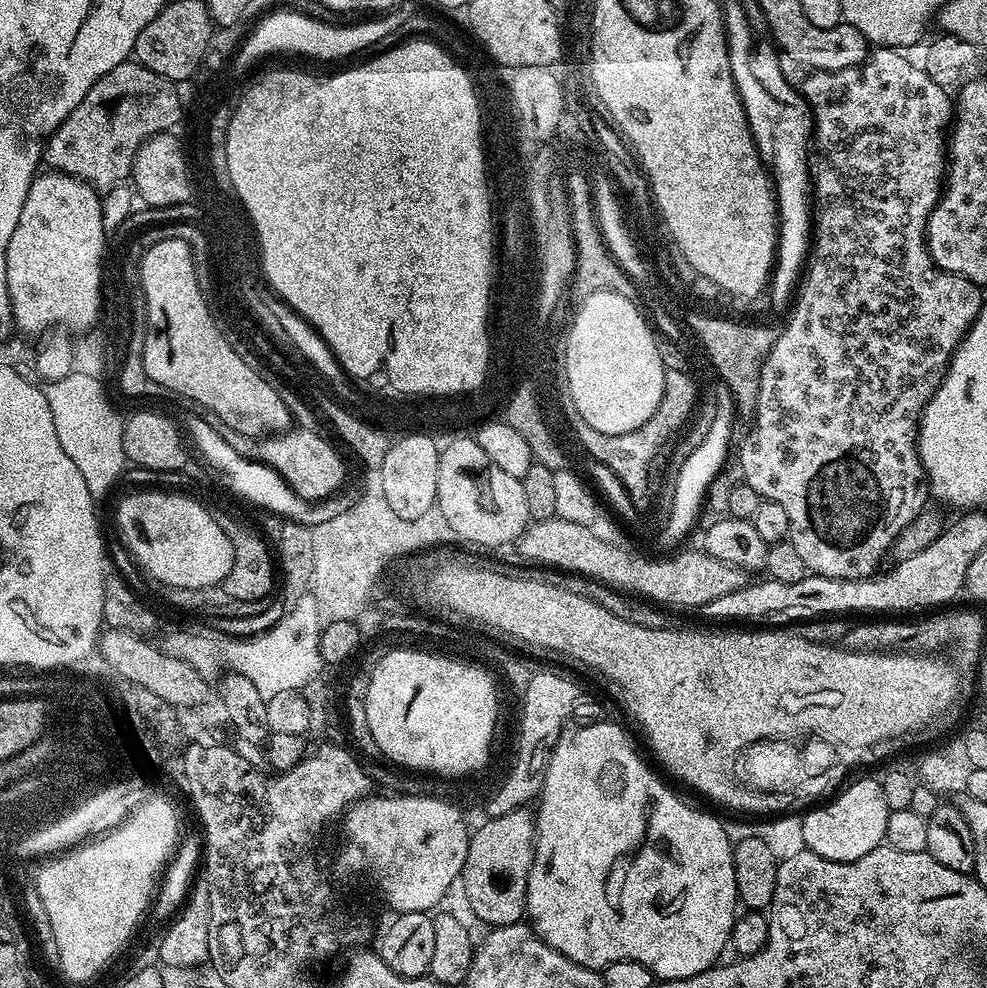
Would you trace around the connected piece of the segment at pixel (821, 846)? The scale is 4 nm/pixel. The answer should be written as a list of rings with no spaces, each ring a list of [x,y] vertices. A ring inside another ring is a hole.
[[[879,779],[856,780],[841,796],[833,795],[829,804],[816,808],[813,812],[803,813],[801,828],[804,848],[822,858],[838,862],[850,862],[870,854],[870,850],[884,843],[886,818],[889,811],[886,798],[882,798]]]

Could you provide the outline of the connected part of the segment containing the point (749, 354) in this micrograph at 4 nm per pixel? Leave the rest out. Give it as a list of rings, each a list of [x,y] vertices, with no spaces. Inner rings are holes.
[[[718,314],[718,322],[714,324],[714,362],[718,360],[719,370],[715,375],[718,377],[719,383],[726,385],[732,395],[732,401],[735,404],[735,419],[744,426],[751,425],[756,419],[756,407],[758,406],[758,378],[762,374],[762,366],[764,359],[770,354],[770,350],[774,346],[778,332],[774,327],[768,324],[739,324],[736,320],[725,318]]]

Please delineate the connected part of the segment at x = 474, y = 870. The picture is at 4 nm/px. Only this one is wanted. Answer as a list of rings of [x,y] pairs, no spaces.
[[[525,806],[518,810],[510,810],[510,814],[493,816],[485,819],[480,829],[471,833],[468,841],[468,853],[462,873],[464,896],[472,903],[472,912],[492,928],[501,928],[511,924],[519,924],[525,919],[528,910],[528,875],[536,853],[536,819],[533,809]]]

